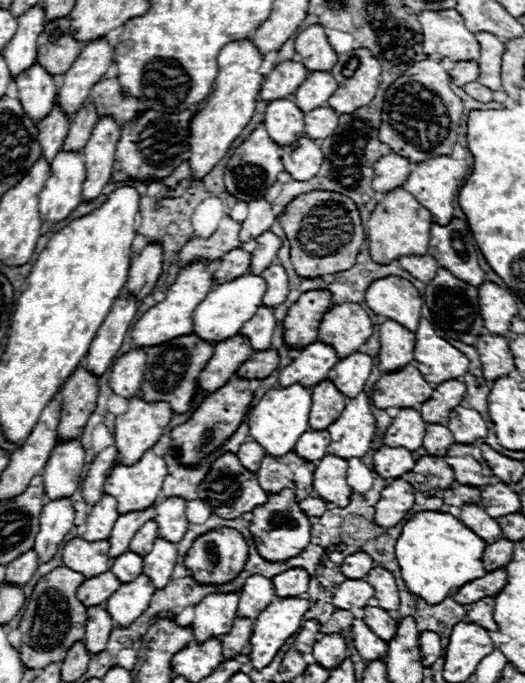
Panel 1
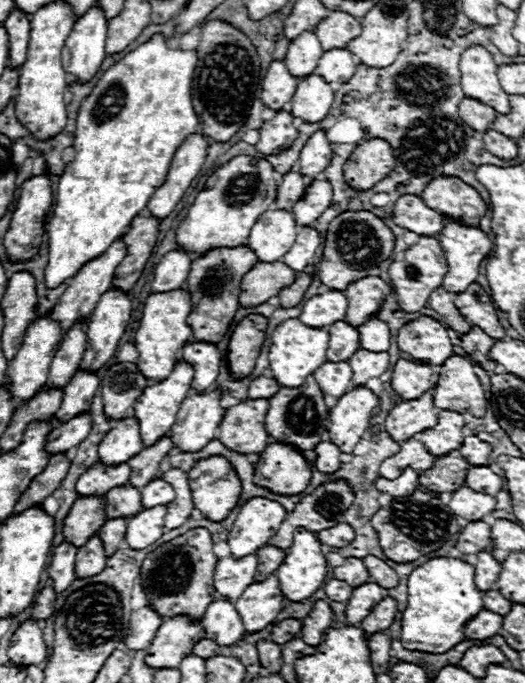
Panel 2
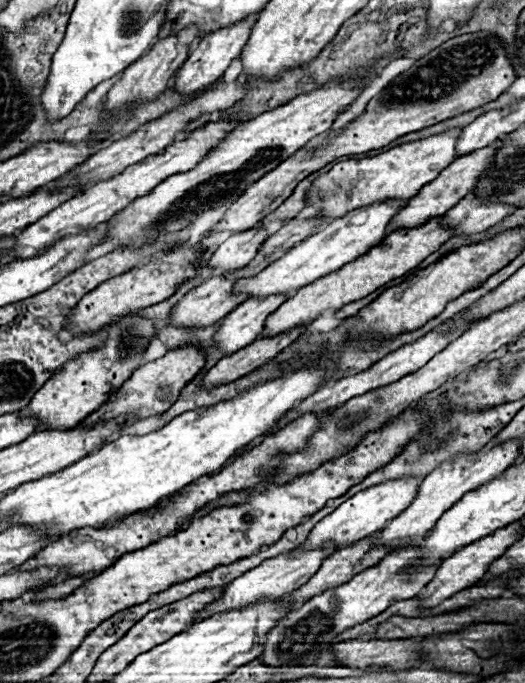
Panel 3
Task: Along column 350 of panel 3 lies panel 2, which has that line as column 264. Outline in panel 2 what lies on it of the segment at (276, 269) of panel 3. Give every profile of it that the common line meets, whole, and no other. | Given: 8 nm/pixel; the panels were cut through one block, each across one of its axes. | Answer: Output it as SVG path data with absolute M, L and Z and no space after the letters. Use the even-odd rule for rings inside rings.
M266 210L254 224L248 246L254 248L260 262L274 262L280 260L296 240L298 224L294 214L288 210Z

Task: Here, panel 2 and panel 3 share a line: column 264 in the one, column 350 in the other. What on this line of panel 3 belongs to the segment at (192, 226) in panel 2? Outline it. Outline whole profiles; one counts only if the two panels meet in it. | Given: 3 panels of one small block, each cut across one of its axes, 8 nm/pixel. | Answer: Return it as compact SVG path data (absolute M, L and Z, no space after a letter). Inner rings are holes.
M450 128L442 134L434 134L416 142L408 142L402 146L396 146L388 152L382 152L372 158L362 158L362 160L346 160L334 164L334 168L328 174L322 174L320 178L314 180L310 192L306 194L308 204L320 202L320 210L324 206L324 218L334 220L340 218L354 208L390 200L390 198L402 198L410 200L412 196L418 194L422 186L426 186L430 180L434 180L442 168L450 166L454 162L454 152L456 152L456 138L462 134L462 128Z

